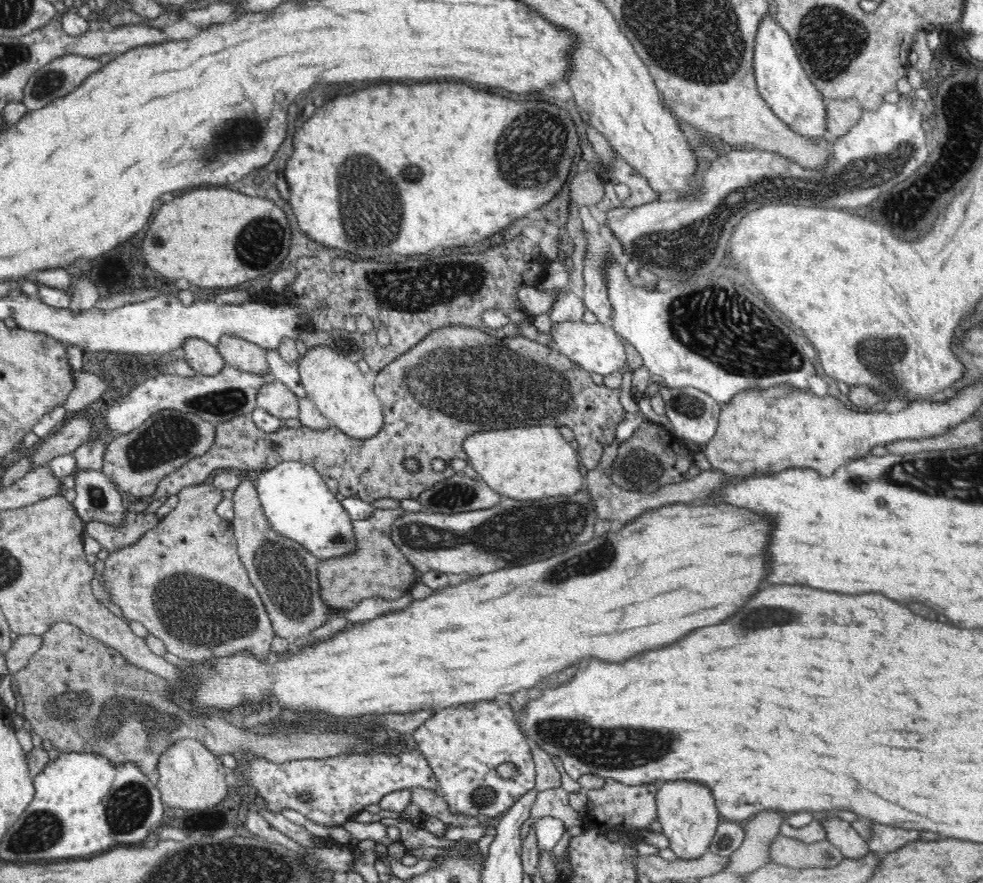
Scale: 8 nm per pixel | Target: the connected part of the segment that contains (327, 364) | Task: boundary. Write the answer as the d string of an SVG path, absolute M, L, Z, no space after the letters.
M314 346L302 360L300 374L308 400L332 422L332 426L340 428L346 436L368 440L384 428L384 408L374 392L374 382L370 376L358 370L356 360L338 356L330 346Z

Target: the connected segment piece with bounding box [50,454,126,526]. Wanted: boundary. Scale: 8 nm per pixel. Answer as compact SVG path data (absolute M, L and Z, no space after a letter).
M68 454L54 458L50 462L50 470L58 480L72 476L76 494L84 498L84 512L90 512L94 522L106 522L110 526L122 524L126 510L122 508L120 492L104 472L80 470L78 460Z

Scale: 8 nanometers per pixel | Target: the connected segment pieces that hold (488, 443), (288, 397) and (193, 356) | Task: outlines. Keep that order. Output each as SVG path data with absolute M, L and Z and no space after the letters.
M524 426L480 432L464 440L464 452L480 478L502 498L512 498L514 502L568 498L586 490L586 478L580 474L580 454L558 428Z
M266 382L258 390L258 408L276 418L300 418L300 398L282 382Z
M190 340L182 350L186 352L186 360L196 370L196 374L218 376L230 368L228 362L220 356L220 352L212 348L208 342Z

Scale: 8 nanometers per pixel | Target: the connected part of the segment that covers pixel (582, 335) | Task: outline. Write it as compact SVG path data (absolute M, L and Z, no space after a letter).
M566 324L556 328L556 342L558 342L558 352L574 360L578 366L588 370L590 374L600 374L604 380L614 374L624 374L628 368L628 354L626 354L626 344L616 336L612 326L602 326L598 324Z

